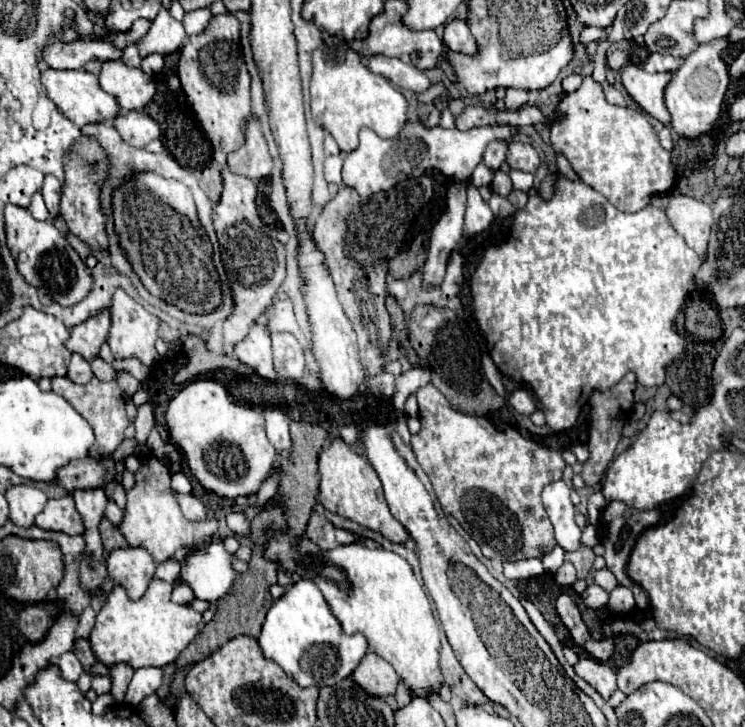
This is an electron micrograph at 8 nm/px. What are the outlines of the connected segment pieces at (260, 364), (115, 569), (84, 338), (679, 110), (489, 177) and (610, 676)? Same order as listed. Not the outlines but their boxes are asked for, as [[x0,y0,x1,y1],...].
[[235,324,279,380],[107,548,155,600],[65,312,111,362],[665,36,729,138],[473,164,495,186],[575,658,617,700]]

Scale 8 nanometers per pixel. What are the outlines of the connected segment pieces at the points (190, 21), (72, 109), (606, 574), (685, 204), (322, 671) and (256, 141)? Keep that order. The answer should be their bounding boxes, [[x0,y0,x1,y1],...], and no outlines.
[[183,8,211,36],[41,68,121,126],[595,568,617,592],[665,196,713,258],[259,580,369,686],[227,116,271,180]]

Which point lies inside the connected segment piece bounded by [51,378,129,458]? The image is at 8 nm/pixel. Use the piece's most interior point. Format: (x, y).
(100, 403)

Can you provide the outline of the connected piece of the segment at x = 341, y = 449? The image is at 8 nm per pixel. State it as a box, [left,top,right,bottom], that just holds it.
[319,438,409,544]

